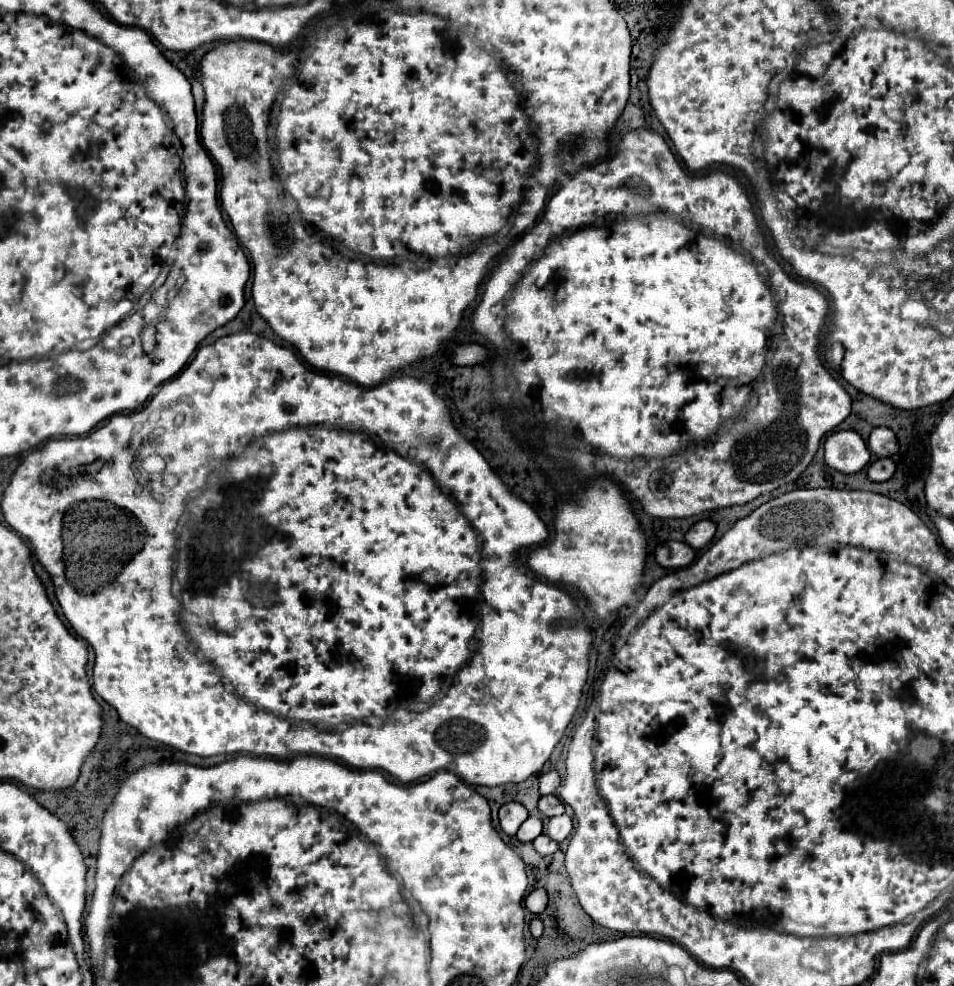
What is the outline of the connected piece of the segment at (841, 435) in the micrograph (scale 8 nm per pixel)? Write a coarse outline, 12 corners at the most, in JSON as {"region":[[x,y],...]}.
{"region":[[855,430],[825,440],[825,464],[863,470],[871,454]]}

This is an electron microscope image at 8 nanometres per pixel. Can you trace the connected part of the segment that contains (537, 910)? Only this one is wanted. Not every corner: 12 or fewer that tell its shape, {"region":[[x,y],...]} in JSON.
{"region":[[535,888],[525,906],[533,914],[541,914],[547,908],[547,892]]}

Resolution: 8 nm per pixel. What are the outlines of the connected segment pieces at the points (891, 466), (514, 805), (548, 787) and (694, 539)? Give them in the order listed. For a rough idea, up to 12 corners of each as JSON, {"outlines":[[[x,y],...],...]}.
{"outlines":[[[879,458],[867,468],[873,482],[885,482],[895,472],[891,458]],[[519,802],[499,808],[499,826],[515,836],[527,820],[527,810]],[[551,770],[539,780],[539,792],[553,794],[561,786],[561,776]],[[699,520],[685,534],[695,550],[707,546],[715,534],[715,522]]]}

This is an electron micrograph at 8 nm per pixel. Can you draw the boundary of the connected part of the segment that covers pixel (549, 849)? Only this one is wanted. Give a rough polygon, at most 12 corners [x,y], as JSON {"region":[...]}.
{"region":[[547,834],[533,840],[541,856],[549,856],[559,850],[559,844]]}

